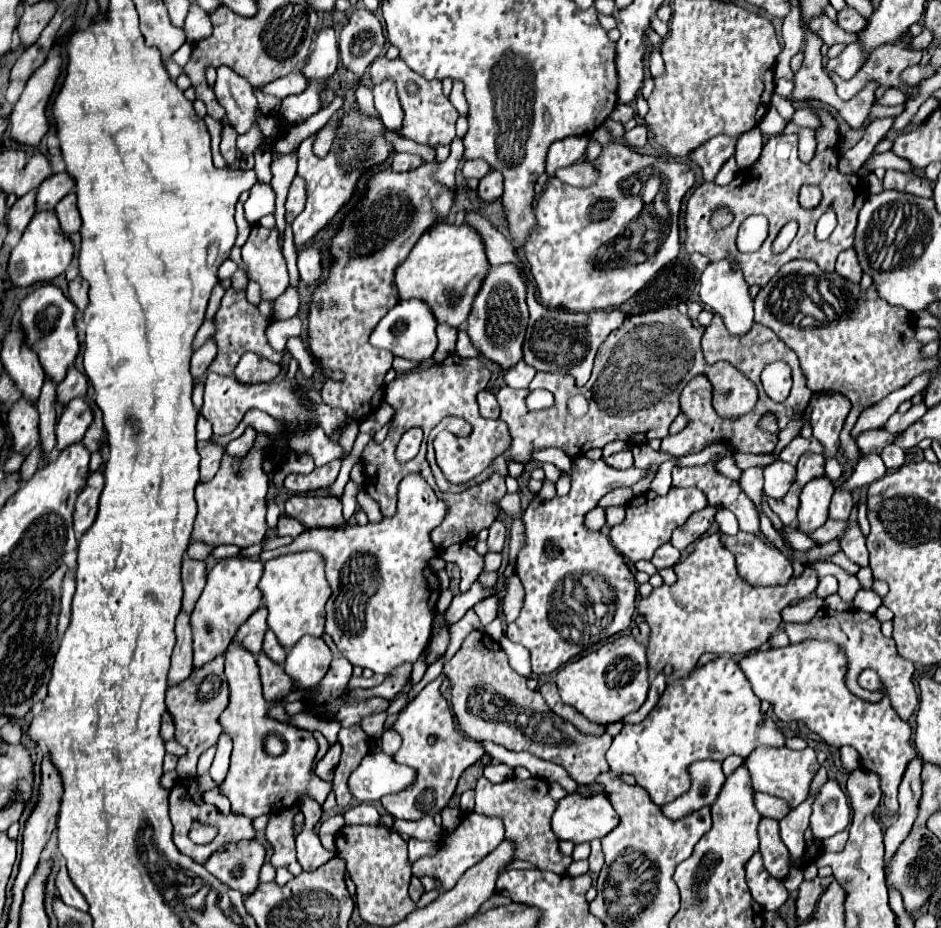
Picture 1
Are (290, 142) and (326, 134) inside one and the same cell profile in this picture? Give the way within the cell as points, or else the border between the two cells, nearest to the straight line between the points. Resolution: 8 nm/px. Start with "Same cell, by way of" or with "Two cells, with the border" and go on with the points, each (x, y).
Two cells, with the border (315, 135), (316, 132), (322, 129), (329, 122), (331, 117), (337, 111), (341, 111)

